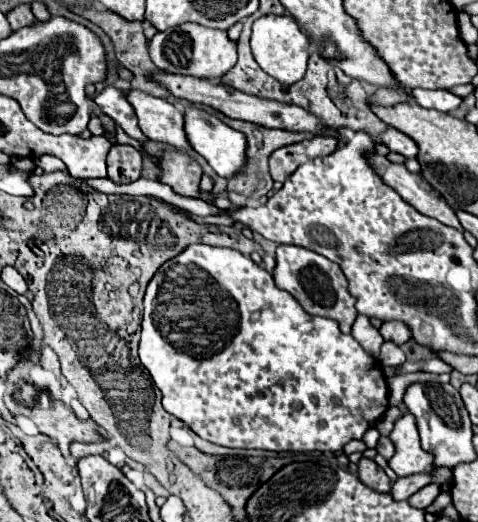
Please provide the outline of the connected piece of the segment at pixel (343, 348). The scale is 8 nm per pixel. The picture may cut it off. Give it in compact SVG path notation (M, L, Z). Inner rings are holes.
M189 244L175 258L159 266L145 292L145 312L141 322L141 342L139 342L139 360L153 378L153 384L163 394L163 408L175 418L183 420L197 436L227 448L263 448L263 450L291 450L291 452L339 452L349 440L363 438L365 430L375 426L375 422L385 414L387 400L387 380L383 380L381 362L363 352L359 342L353 336L347 336L339 330L335 320L311 316L303 306L285 290L279 290L273 282L273 276L257 266L249 256L233 248L209 246L209 244Z

